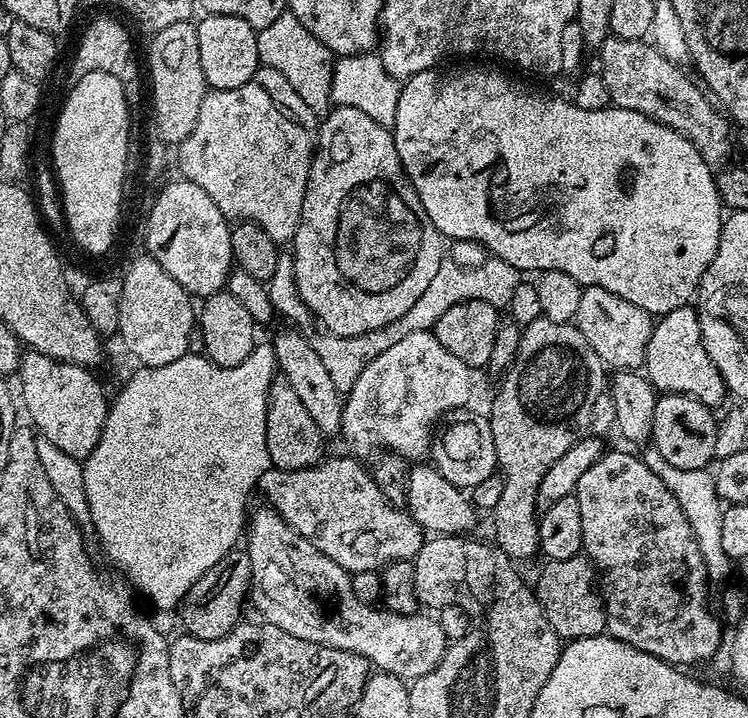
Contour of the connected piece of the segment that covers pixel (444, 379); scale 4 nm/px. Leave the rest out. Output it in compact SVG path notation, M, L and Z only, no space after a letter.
M431 331L407 332L390 350L382 350L378 358L370 361L358 374L358 378L352 384L350 391L343 397L344 409L342 410L342 426L339 435L344 436L348 443L347 451L353 457L365 458L375 448L387 450L404 457L408 462L420 462L429 455L434 444L428 435L432 432L432 419L435 416L451 414L463 409L468 404L467 400L472 396L473 369L469 368L462 358L454 358L442 342Z

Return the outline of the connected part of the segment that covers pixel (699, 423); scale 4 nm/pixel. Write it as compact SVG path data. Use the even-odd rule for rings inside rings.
M677 392L661 395L654 406L652 418L651 447L671 462L678 466L678 470L698 470L708 468L711 460L716 456L716 430L718 420L713 409L707 408L692 396L683 396Z

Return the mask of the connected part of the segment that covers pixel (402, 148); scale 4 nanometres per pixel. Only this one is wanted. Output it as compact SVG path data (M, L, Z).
M439 67L427 68L424 72L414 74L403 81L400 97L398 98L396 122L392 125L390 131L394 138L394 146L398 150L398 158L404 167L404 173L410 178L410 182L418 194L418 198L430 218L430 222L434 222L434 226L440 231L441 237L448 239L449 236L452 240L477 240L478 243L485 244L485 246L492 251L489 253L491 253L495 259L510 262L510 266L514 266L524 274L527 274L527 272L533 272L533 274L555 271L565 272L566 274L570 274L570 278L574 278L582 286L610 290L610 294L618 294L618 298L626 298L626 302L634 302L634 306L646 310L648 315L653 318L665 316L670 310L678 310L679 308L685 307L685 305L697 295L702 274L706 274L706 270L718 250L720 225L722 223L722 212L720 216L722 203L719 192L716 189L716 177L713 169L709 168L706 162L703 161L701 154L698 154L698 150L695 149L695 146L693 146L687 137L672 128L668 128L664 124L660 124L658 121L652 120L649 116L636 113L634 109L622 109L609 106L602 110L582 110L581 108L577 108L571 99L555 100L554 97L547 96L544 92L535 92L534 89L527 88L522 81L515 80L514 77L507 76L506 73L499 72L496 68L448 68L445 72L440 71L441 69Z

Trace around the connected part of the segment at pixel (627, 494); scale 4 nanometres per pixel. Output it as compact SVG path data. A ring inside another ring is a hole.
M605 451L586 470L586 474L582 474L582 478L578 478L578 486L574 495L578 502L578 510L582 510L582 542L584 543L582 552L592 561L593 569L598 577L598 591L600 599L604 603L604 627L607 635L626 642L654 658L665 660L673 666L700 664L703 660L710 659L719 650L720 639L723 638L724 632L720 629L719 618L708 609L708 579L710 579L708 564L704 561L700 544L696 541L696 535L682 506L678 506L678 498L674 498L674 494L670 494L670 490L666 490L662 478L658 478L658 474L654 474L650 470L650 466L646 466L646 462L639 455L631 456L628 452Z

